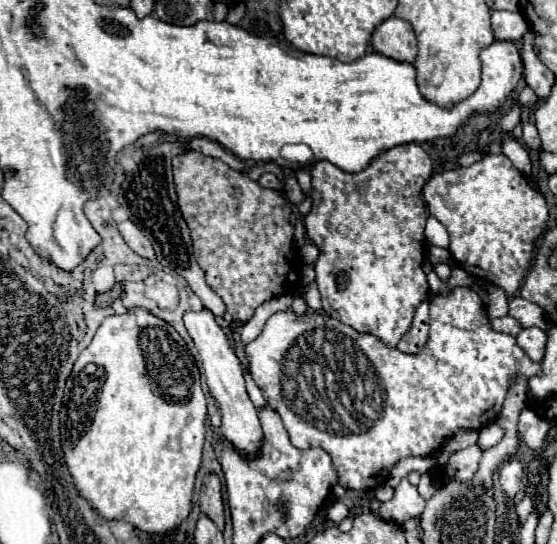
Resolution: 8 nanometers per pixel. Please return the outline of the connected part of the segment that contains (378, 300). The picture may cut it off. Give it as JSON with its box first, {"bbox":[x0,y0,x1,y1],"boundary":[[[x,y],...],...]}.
{"bbox":[304,143,432,347],"boundary":[[[416,143],[396,145],[380,153],[358,173],[346,173],[328,161],[316,161],[312,167],[312,209],[306,215],[304,225],[308,237],[320,249],[314,269],[316,285],[322,295],[322,309],[352,329],[378,337],[388,347],[398,345],[406,335],[406,329],[410,329],[414,309],[428,299],[428,281],[422,271],[422,235],[428,213],[420,193],[430,175],[432,159]]]}

